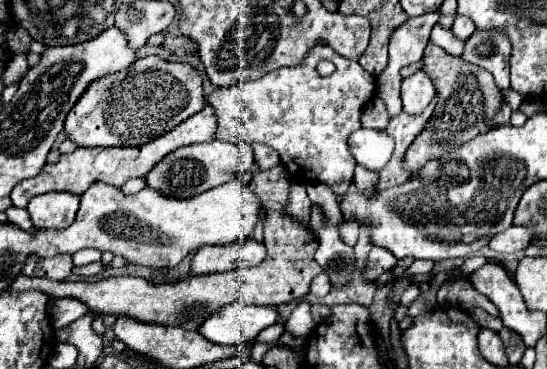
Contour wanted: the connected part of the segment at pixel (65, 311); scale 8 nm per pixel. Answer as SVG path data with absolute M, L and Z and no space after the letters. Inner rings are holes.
M57 298L57 300L51 300L51 306L49 306L49 312L51 312L51 322L53 322L53 328L59 330L59 326L67 326L67 322L75 322L77 318L85 316L89 310L85 304L73 300L73 298Z

